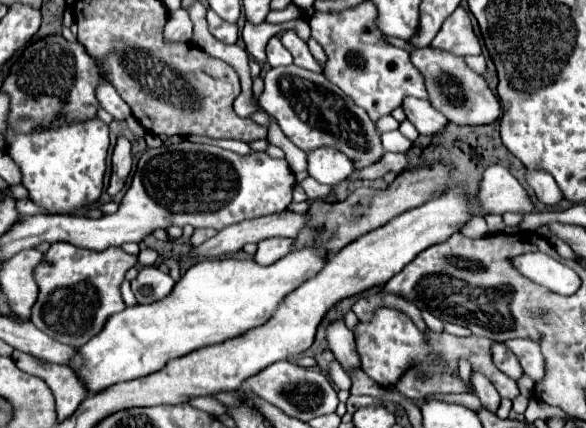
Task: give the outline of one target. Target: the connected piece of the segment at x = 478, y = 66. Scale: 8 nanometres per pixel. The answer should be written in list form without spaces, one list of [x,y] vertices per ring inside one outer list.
[[[483,55],[466,56],[464,60],[466,60],[466,64],[468,64],[468,68],[470,68],[470,70],[474,70],[476,74],[484,74],[484,70],[487,69],[487,63],[486,60],[484,60]]]

